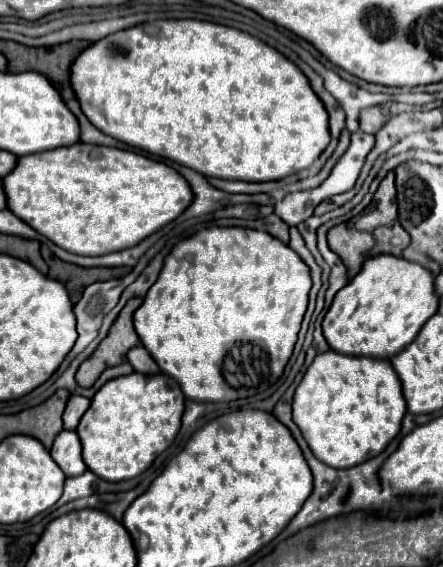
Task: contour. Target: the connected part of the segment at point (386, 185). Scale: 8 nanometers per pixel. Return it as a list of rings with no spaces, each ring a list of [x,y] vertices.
[[[389,171],[377,189],[379,197],[395,197],[395,173]]]

